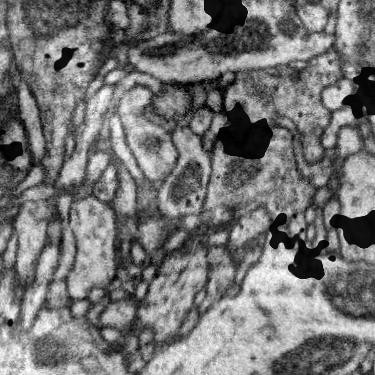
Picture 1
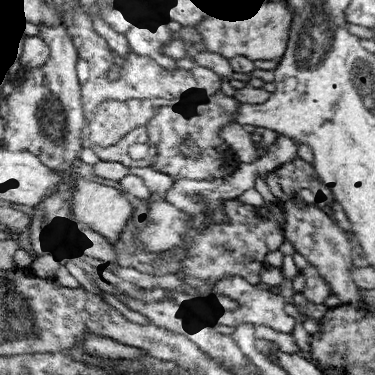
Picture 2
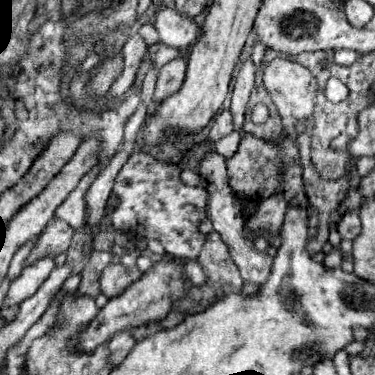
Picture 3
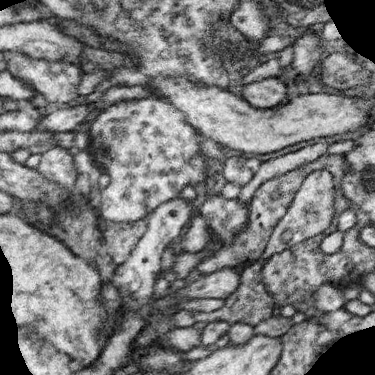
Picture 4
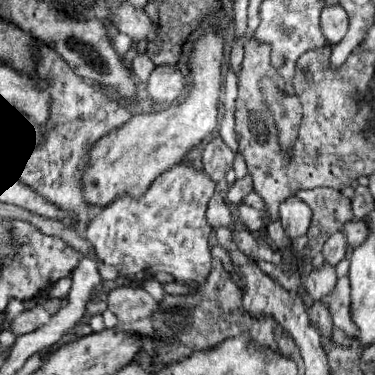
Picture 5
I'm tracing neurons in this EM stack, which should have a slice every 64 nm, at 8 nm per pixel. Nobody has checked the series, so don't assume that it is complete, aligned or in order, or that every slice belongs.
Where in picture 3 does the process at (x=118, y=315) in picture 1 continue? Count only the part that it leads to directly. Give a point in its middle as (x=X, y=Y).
(x=115, y=279)

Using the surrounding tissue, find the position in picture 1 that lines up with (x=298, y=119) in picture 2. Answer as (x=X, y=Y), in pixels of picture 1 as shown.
(x=271, y=283)

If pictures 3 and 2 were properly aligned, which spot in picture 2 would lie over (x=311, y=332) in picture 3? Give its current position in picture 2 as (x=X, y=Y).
(x=351, y=88)

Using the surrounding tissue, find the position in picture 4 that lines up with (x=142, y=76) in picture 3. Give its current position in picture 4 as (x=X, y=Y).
(x=248, y=69)

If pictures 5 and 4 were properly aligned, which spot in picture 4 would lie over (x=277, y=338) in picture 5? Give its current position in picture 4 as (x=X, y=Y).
(x=100, y=317)

